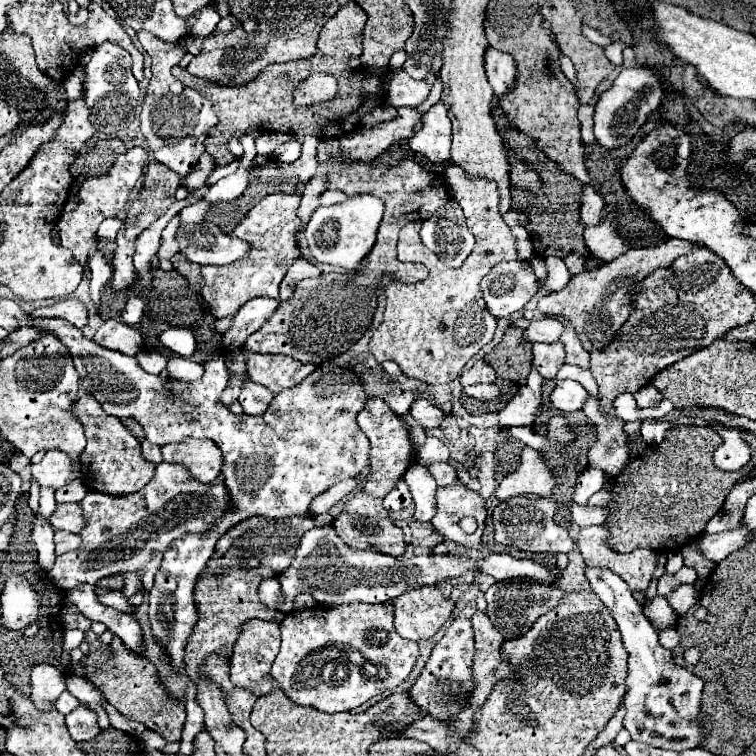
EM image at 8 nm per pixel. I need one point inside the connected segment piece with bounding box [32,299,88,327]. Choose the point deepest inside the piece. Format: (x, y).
(72, 310)

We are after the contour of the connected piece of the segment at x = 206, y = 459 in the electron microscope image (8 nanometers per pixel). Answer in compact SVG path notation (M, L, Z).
M186 439L182 443L164 445L162 447L162 457L168 463L180 463L180 465L184 465L192 473L192 477L196 481L200 481L200 483L212 483L220 475L220 471L222 471L222 453L208 439Z

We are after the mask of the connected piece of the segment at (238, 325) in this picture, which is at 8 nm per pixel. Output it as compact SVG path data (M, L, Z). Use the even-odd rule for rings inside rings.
M262 297L246 301L234 315L232 327L224 333L222 347L228 351L238 349L246 341L246 337L258 331L258 327L262 327L262 323L276 311L278 303L280 303L278 299L262 299Z

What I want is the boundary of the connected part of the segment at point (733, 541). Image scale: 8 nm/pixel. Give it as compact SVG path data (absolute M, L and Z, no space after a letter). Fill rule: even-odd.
M742 523L738 525L738 529L732 529L732 531L714 533L714 535L702 533L698 537L698 551L708 561L720 563L730 553L734 553L738 547L742 547L742 543L746 543L748 535L750 535L750 531L746 531L746 527L742 527Z

